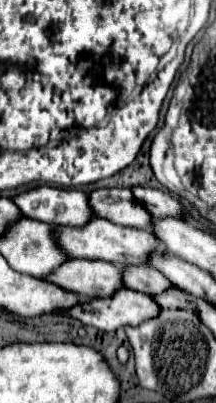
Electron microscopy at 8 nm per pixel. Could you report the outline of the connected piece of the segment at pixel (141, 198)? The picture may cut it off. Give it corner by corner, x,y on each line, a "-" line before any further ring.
133,187
131,189
135,199
153,215
159,219
159,215
175,215
177,219
183,219
183,205
159,189
149,187

